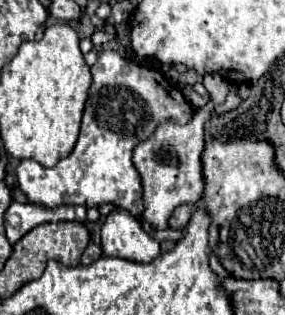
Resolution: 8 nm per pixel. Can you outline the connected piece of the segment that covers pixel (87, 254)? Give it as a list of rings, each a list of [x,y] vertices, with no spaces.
[[[91,242],[91,244],[85,248],[83,256],[81,256],[81,264],[91,264],[93,260],[97,260],[97,258],[101,258],[101,256],[103,256],[101,246],[95,244],[95,242]]]

